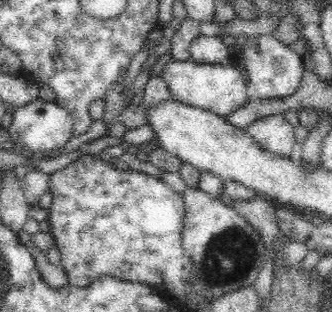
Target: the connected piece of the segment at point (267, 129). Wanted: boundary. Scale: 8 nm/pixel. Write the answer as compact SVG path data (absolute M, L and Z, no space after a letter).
M281 114L255 120L245 130L246 133L250 133L252 139L256 140L256 143L274 155L288 157L296 143L294 126L290 125Z

